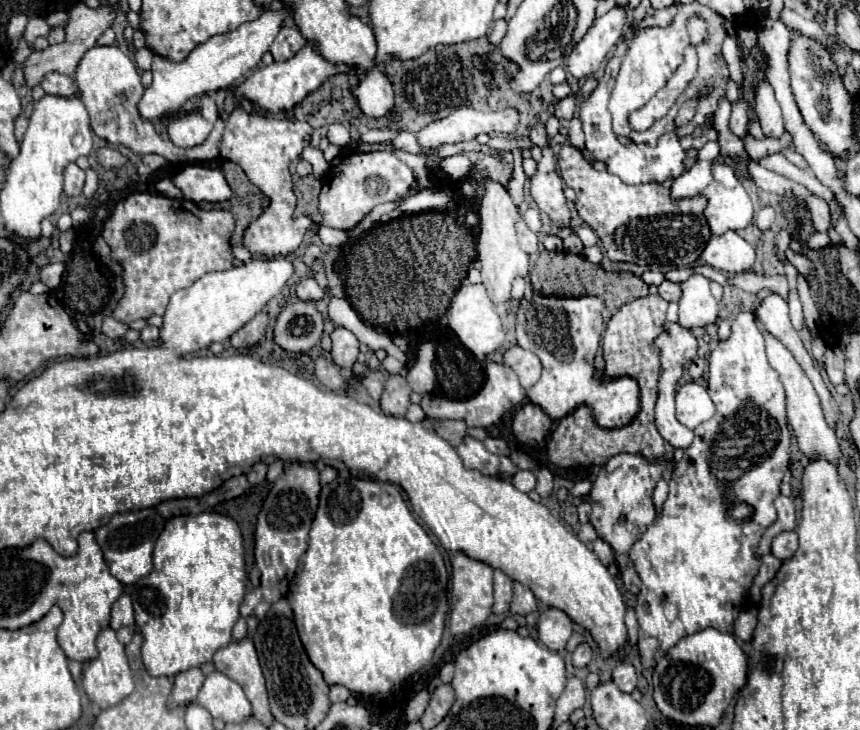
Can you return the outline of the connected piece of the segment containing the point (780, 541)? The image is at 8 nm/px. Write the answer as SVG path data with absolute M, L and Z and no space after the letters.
M780 532L774 540L772 540L772 554L778 560L786 560L792 558L794 552L798 548L798 536L796 532Z

